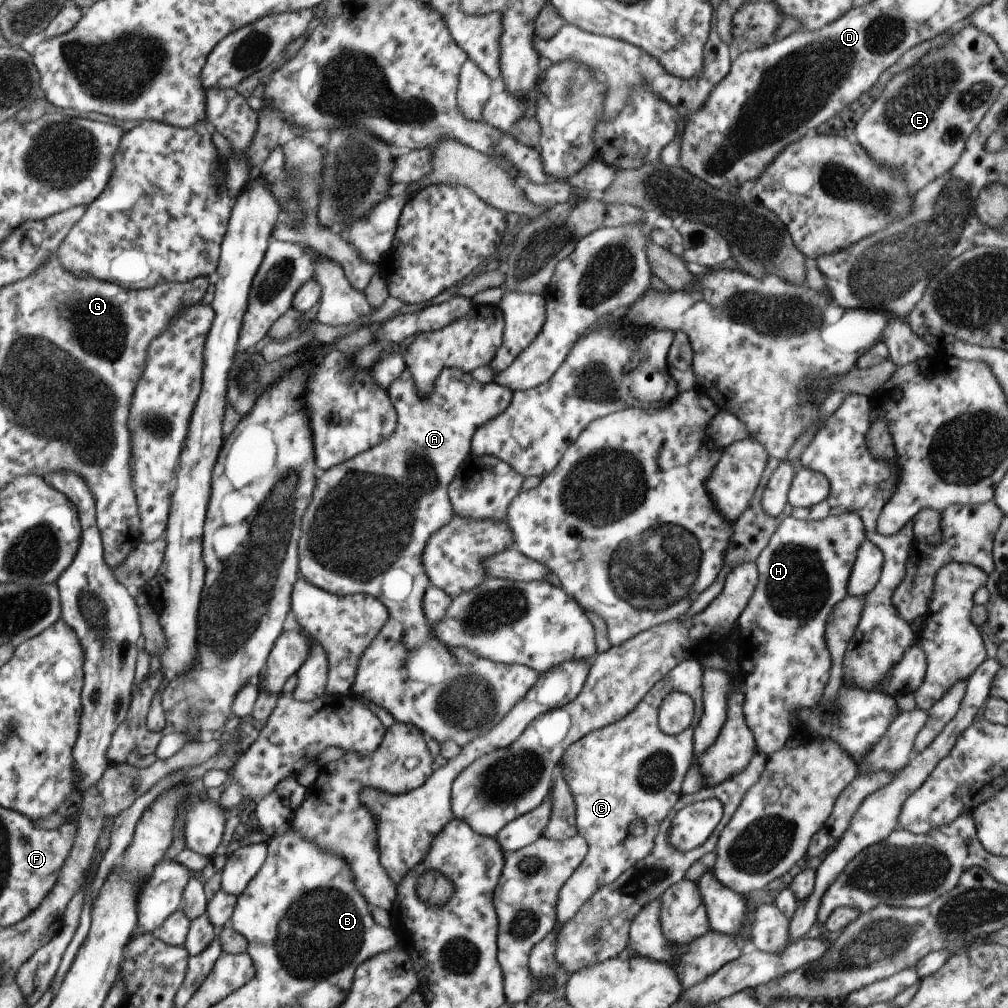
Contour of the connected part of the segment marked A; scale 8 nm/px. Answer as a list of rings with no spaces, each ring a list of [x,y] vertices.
[[[445,367],[442,368],[433,381],[432,390],[428,392],[426,399],[418,397],[418,390],[414,385],[414,380],[411,374],[405,368],[401,374],[386,388],[386,394],[390,398],[391,404],[395,410],[395,426],[393,432],[382,439],[382,441],[375,446],[369,448],[361,454],[351,457],[349,460],[340,462],[323,471],[321,476],[317,476],[315,484],[313,485],[312,497],[309,501],[308,507],[305,509],[304,515],[300,522],[300,537],[298,540],[298,574],[302,579],[325,592],[333,593],[337,596],[343,596],[353,593],[363,593],[377,598],[381,604],[386,608],[387,620],[383,624],[383,628],[379,630],[377,636],[369,643],[369,648],[366,648],[356,668],[356,675],[354,676],[350,691],[366,698],[369,702],[384,708],[386,712],[397,723],[405,723],[413,725],[422,732],[424,738],[433,738],[437,744],[451,741],[457,744],[459,748],[463,745],[469,744],[475,738],[486,735],[494,725],[506,715],[506,712],[515,706],[525,693],[536,684],[539,673],[525,665],[503,664],[487,660],[483,657],[475,657],[475,660],[467,666],[459,664],[454,654],[451,654],[448,648],[437,639],[432,633],[431,623],[425,618],[422,598],[430,584],[429,579],[425,576],[423,567],[421,566],[421,551],[425,546],[427,539],[431,536],[441,525],[449,522],[449,519],[454,515],[453,507],[448,499],[447,487],[454,479],[457,469],[460,467],[463,459],[470,455],[470,438],[476,431],[477,427],[495,418],[498,414],[503,412],[503,409],[509,404],[512,397],[512,391],[495,381],[490,383],[480,383],[471,378],[469,373],[464,373],[462,370],[456,368]]]

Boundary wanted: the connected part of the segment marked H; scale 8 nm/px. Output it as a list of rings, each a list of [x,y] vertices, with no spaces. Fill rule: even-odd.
[[[857,513],[823,520],[783,518],[754,560],[758,579],[744,611],[737,617],[736,662],[743,687],[742,715],[763,754],[779,750],[791,734],[795,712],[821,700],[829,676],[824,628],[833,605],[846,596],[856,550],[866,539]]]

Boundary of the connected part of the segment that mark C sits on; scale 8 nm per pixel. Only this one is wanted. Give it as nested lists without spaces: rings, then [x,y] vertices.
[[[695,659],[681,661],[659,682],[657,694],[646,692],[645,696],[631,709],[627,716],[617,722],[592,730],[570,744],[562,754],[557,770],[568,786],[575,807],[575,824],[578,835],[587,845],[587,852],[581,864],[559,889],[556,898],[557,923],[567,922],[577,909],[599,888],[615,880],[624,870],[645,858],[653,846],[659,823],[681,796],[682,780],[694,762],[692,732],[701,713],[692,714],[690,725],[674,735],[666,735],[658,727],[657,696],[669,693],[702,694],[702,666]]]

